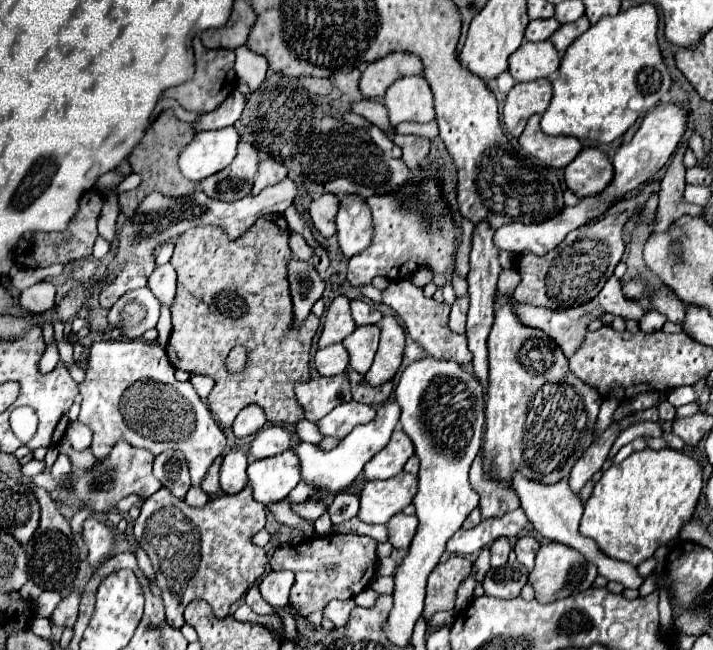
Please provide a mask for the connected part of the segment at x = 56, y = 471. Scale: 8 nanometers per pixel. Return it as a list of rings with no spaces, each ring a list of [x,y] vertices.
[[[59,454],[59,458],[55,460],[55,464],[51,468],[51,474],[53,474],[53,478],[59,480],[65,472],[71,472],[71,462],[69,462],[69,458],[65,454]]]

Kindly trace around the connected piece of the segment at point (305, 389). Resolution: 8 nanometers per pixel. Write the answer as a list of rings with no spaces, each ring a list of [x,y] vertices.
[[[345,374],[331,376],[331,378],[311,378],[309,382],[297,384],[297,400],[305,410],[305,418],[309,422],[317,422],[335,406],[351,402],[351,390]]]

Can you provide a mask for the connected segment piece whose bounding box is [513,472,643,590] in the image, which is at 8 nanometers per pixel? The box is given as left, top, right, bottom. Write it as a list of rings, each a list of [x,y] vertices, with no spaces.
[[[515,472],[513,474],[513,490],[519,494],[521,498],[521,508],[525,510],[527,518],[531,520],[531,524],[537,528],[539,534],[543,534],[545,538],[553,540],[553,542],[561,542],[565,546],[571,546],[575,550],[579,550],[583,556],[587,556],[589,562],[593,562],[597,566],[597,572],[599,576],[607,578],[607,580],[613,580],[613,582],[619,582],[623,584],[625,588],[633,588],[637,590],[641,584],[643,584],[643,578],[639,576],[637,568],[631,566],[631,564],[625,564],[625,562],[617,562],[609,556],[605,556],[597,544],[591,540],[591,538],[585,538],[581,536],[579,532],[579,520],[583,516],[583,504],[579,500],[579,496],[575,496],[569,486],[567,486],[567,480],[559,480],[557,484],[541,484],[541,482],[535,482],[535,480],[527,480],[521,476],[521,472]]]

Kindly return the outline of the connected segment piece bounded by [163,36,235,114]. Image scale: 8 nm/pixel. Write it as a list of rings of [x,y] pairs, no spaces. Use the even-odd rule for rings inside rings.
[[[195,36],[193,40],[193,48],[195,48],[195,76],[191,82],[185,82],[181,86],[175,86],[175,88],[169,88],[165,90],[163,96],[169,96],[169,98],[175,98],[185,110],[191,110],[191,112],[201,112],[201,114],[207,114],[211,110],[215,110],[229,94],[231,90],[235,88],[235,70],[233,70],[233,64],[235,64],[235,52],[233,50],[209,50],[201,44],[199,36]]]

